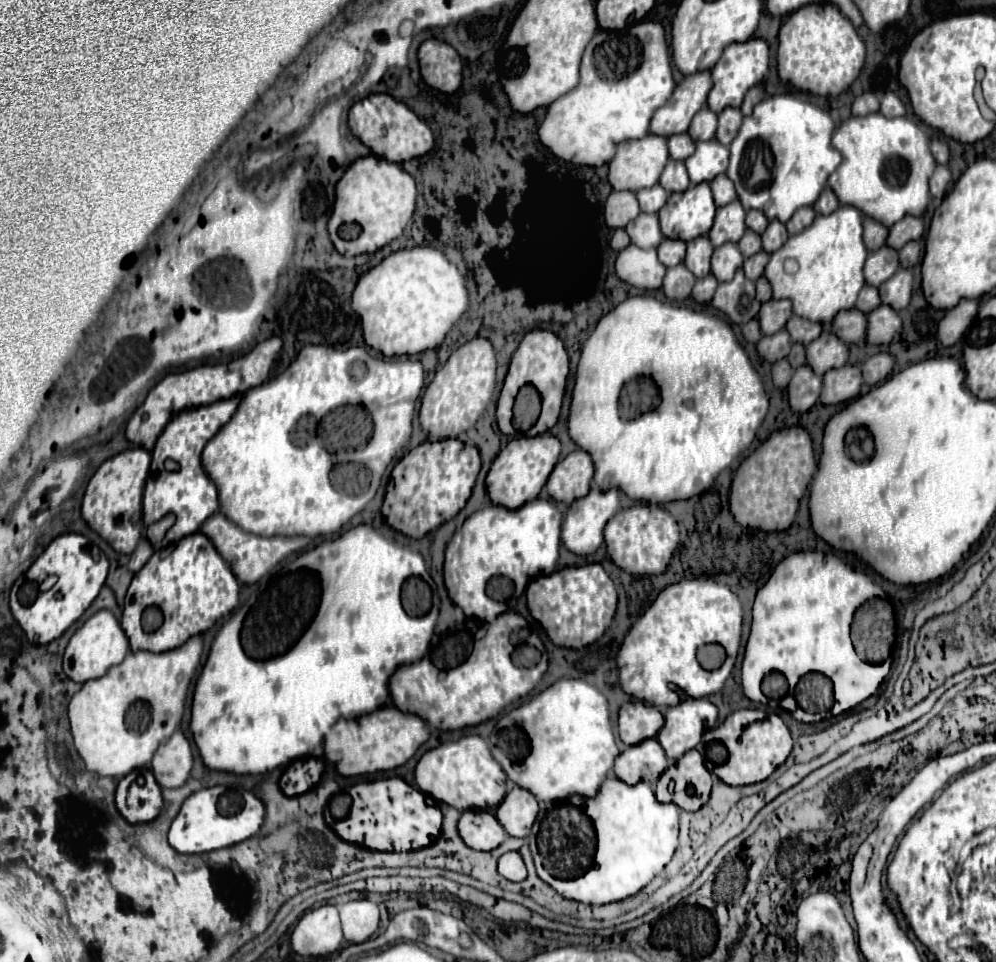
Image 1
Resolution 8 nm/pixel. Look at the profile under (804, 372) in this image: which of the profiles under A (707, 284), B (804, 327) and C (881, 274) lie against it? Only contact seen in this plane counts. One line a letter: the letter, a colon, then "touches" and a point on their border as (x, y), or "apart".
A: apart
B: apart
C: apart

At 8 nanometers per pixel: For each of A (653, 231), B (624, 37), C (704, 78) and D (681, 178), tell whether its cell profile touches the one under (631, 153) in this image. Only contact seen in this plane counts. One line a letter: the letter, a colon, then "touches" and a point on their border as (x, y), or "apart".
A: apart
B: touches (625, 141)
C: touches (658, 134)
D: touches (662, 170)

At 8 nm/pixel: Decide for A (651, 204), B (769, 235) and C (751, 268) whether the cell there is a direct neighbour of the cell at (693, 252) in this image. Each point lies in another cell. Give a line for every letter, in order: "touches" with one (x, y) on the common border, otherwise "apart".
A: apart
B: apart
C: apart

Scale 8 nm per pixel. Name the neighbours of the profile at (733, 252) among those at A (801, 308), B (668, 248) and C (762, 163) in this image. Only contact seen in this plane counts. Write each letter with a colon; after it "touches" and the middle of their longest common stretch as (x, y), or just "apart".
A: apart
B: apart
C: apart

